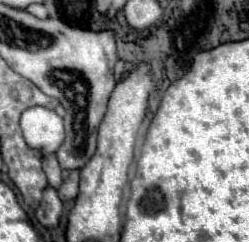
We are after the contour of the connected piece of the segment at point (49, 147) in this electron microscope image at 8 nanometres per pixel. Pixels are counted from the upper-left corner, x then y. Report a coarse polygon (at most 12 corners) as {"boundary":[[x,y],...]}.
{"boundary":[[45,107],[23,111],[27,145],[43,155],[65,139],[63,119]]}

